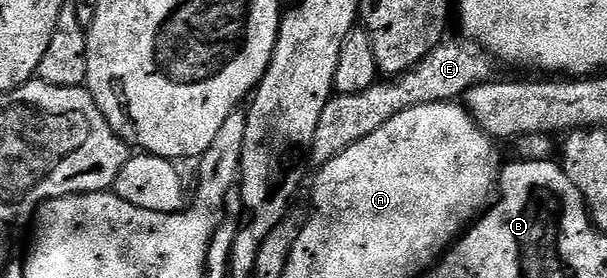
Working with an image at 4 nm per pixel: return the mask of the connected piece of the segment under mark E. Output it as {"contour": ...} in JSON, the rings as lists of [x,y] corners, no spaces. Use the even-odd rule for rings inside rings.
{"contour":[[[459,40],[441,41],[434,47],[434,51],[430,51],[430,55],[426,55],[426,59],[419,61],[414,69],[401,74],[395,80],[381,80],[358,95],[333,95],[326,107],[322,107],[322,119],[314,131],[310,150],[313,166],[319,167],[330,163],[330,159],[338,159],[342,151],[354,147],[354,143],[366,139],[366,135],[374,135],[374,131],[390,123],[390,119],[394,119],[394,115],[402,111],[410,111],[414,107],[430,103],[455,102],[463,98],[474,86],[485,85],[493,80],[492,54],[487,49],[480,48],[474,41]]]}

